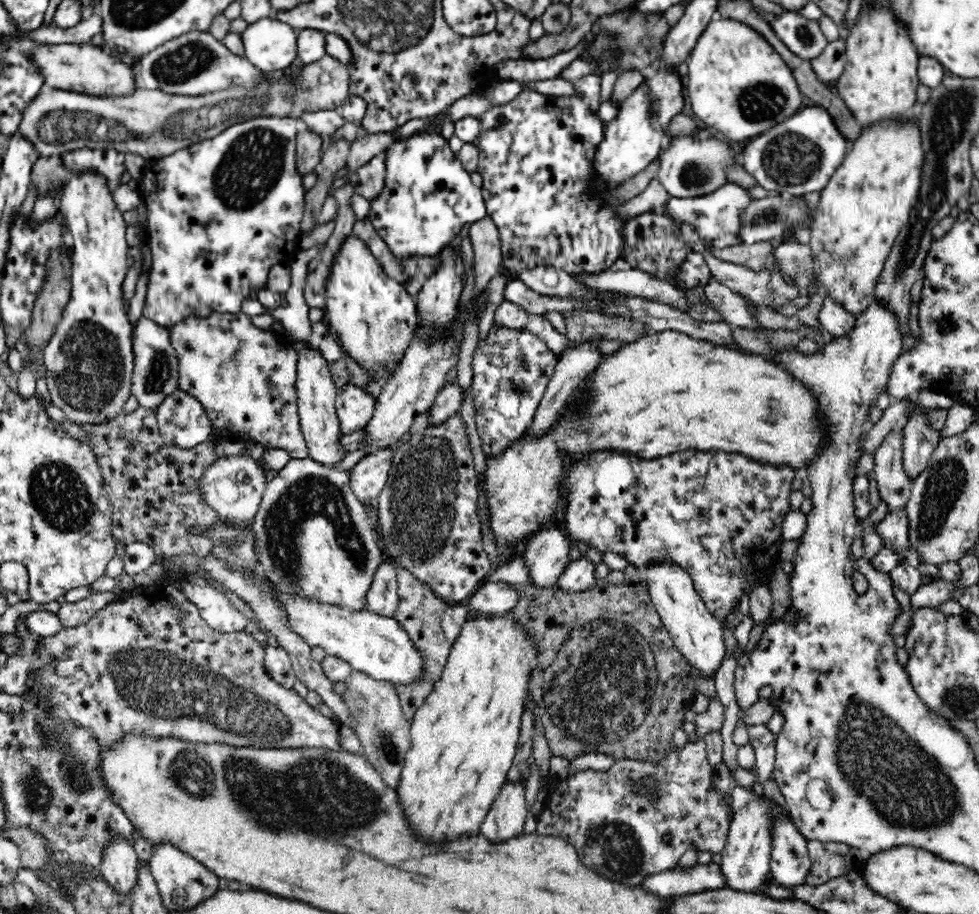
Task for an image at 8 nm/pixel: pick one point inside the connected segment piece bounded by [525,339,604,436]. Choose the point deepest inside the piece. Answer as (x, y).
(575, 363)

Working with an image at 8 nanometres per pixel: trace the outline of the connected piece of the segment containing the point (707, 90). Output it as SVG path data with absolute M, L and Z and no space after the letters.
M718 12L713 14L712 20L698 37L695 47L689 54L687 65L687 95L690 98L694 114L700 120L704 120L708 124L708 128L710 126L716 128L718 132L726 134L732 141L758 136L758 134L782 124L790 116L797 114L807 103L790 67L768 42L768 39L754 30L754 27L736 19L719 16Z

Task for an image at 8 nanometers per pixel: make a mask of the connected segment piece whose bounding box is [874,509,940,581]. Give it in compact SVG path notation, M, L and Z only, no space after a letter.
M905 509L894 510L887 513L885 517L874 526L876 536L883 540L889 540L892 549L903 558L910 566L917 568L922 576L929 576L931 581L939 580L938 567L934 564L924 564L918 553L910 548L908 540L908 515Z

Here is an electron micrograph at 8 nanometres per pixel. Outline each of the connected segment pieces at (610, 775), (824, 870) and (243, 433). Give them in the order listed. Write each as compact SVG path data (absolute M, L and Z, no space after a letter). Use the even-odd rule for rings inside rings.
M718 696L710 697L707 705L709 707L705 713L695 714L694 724L696 725L696 731L693 734L695 739L693 741L688 740L686 744L680 747L676 747L672 743L670 752L668 752L668 754L666 754L666 758L662 758L660 762L654 763L642 762L634 759L618 759L608 770L599 771L586 768L586 770L578 770L578 772L576 772L576 774L572 774L572 776L566 776L564 779L555 780L551 788L550 803L548 804L548 807L545 807L536 818L536 832L542 836L566 839L566 842L569 842L577 850L578 856L581 858L583 864L586 867L589 867L595 874L602 875L604 878L607 878L612 882L630 886L640 885L648 876L658 875L666 870L672 869L673 867L677 867L678 860L680 860L681 856L688 849L696 849L698 852L708 850L708 852L711 852L712 855L718 854L718 852L721 853L726 846L731 821L729 821L726 816L726 805L722 805L720 801L720 794L723 792L716 791L716 789L714 789L714 785L712 785L714 767L707 759L707 750L705 749L707 744L705 737L707 736L707 733L714 730L720 731L723 728L725 723L724 706ZM646 778L652 780L655 783L655 786L657 786L657 797L655 799L648 797L648 795L644 795L644 793L638 793L638 791L636 791L636 785L634 784L639 783L642 779ZM666 834L670 834L671 836L669 844L664 841L664 836L666 836Z
M807 841L811 868L805 882L812 886L824 884L832 878L860 870L867 855L862 849L841 842Z
M242 311L238 314L218 314L214 312L207 316L206 318L196 318L195 316L190 316L190 318L185 318L182 322L178 322L174 326L169 328L170 342L175 350L178 359L178 387L183 392L194 396L197 398L210 417L212 421L212 426L214 432L218 434L222 440L239 440L244 444L251 444L254 441L260 442L262 446L267 449L282 449L290 453L290 458L308 458L308 449L306 446L306 441L304 440L303 432L301 431L301 424L299 421L299 408L297 405L297 391L296 391L296 379L297 379L297 362L298 362L298 349L295 339L291 337L286 337L280 340L272 329L260 329L256 327L252 321L251 317L244 314Z

